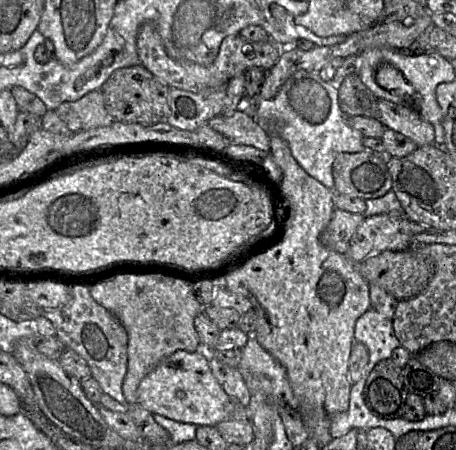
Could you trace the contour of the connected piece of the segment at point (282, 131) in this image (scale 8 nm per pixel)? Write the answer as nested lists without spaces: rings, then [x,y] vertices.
[[[317,71],[295,72],[271,99],[259,104],[252,117],[269,137],[281,137],[301,168],[330,190],[334,187],[332,164],[336,155],[365,150],[363,135],[347,123],[339,107],[337,85],[322,80]]]

